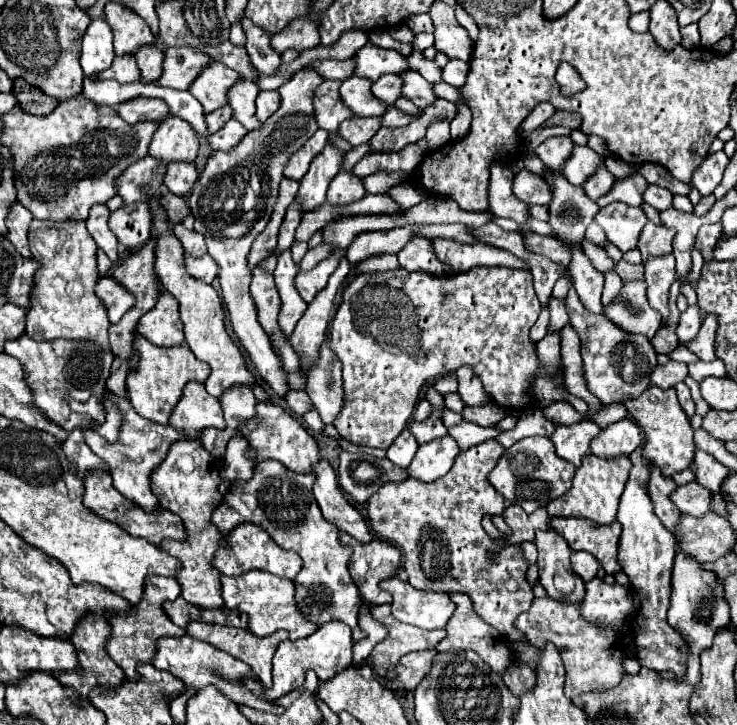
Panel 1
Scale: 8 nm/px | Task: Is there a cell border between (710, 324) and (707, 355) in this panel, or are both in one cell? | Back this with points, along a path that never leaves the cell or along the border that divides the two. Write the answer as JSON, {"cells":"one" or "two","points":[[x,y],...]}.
{"cells":"one","points":[[705,340]]}

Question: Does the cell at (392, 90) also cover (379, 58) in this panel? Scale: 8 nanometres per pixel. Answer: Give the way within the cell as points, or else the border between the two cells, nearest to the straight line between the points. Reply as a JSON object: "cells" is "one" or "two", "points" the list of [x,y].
{"cells":"two","points":[[373,83],[376,82],[378,78],[381,78],[384,74],[400,75]]}

